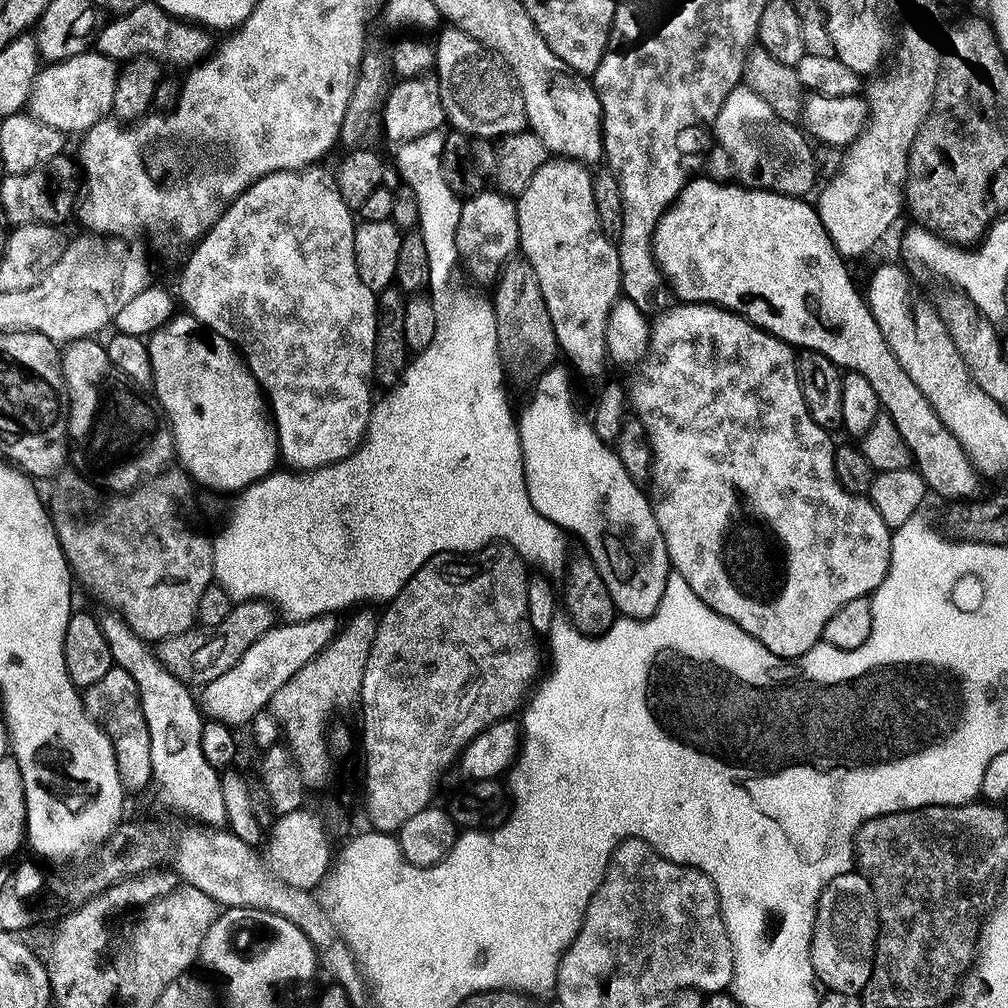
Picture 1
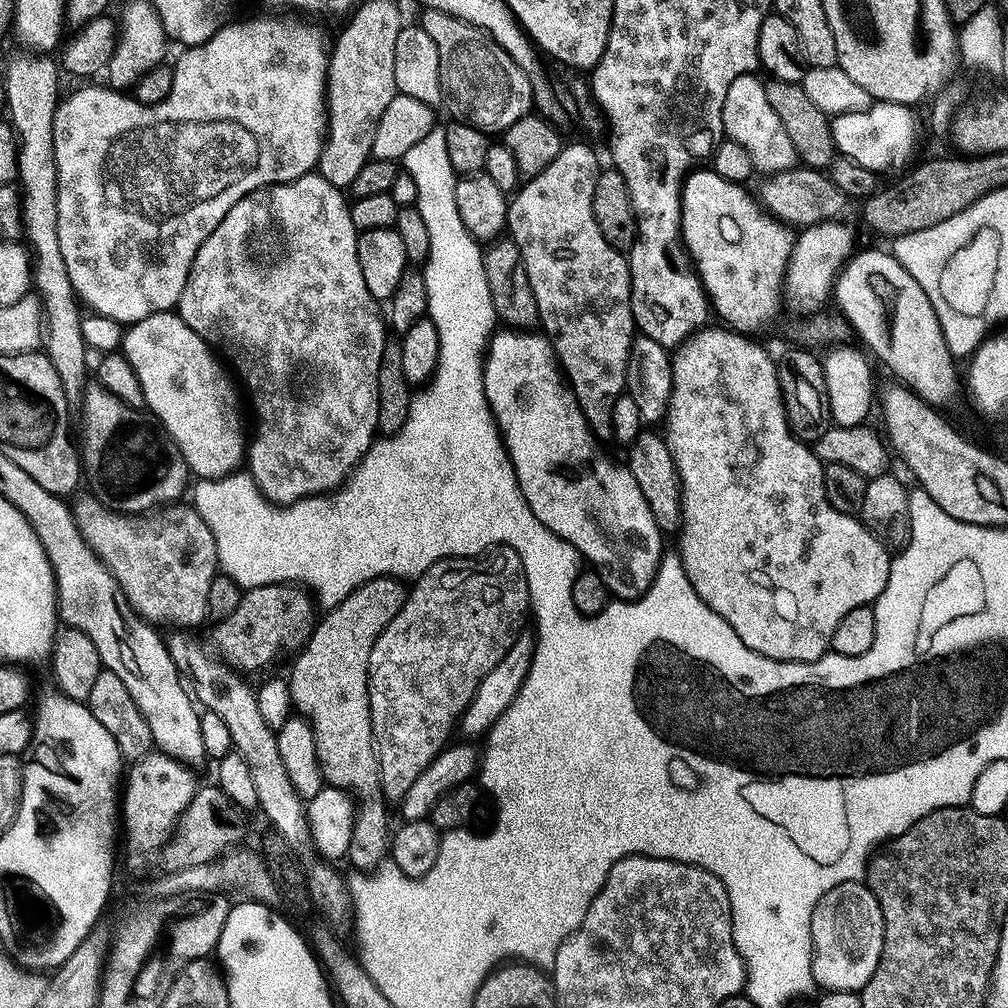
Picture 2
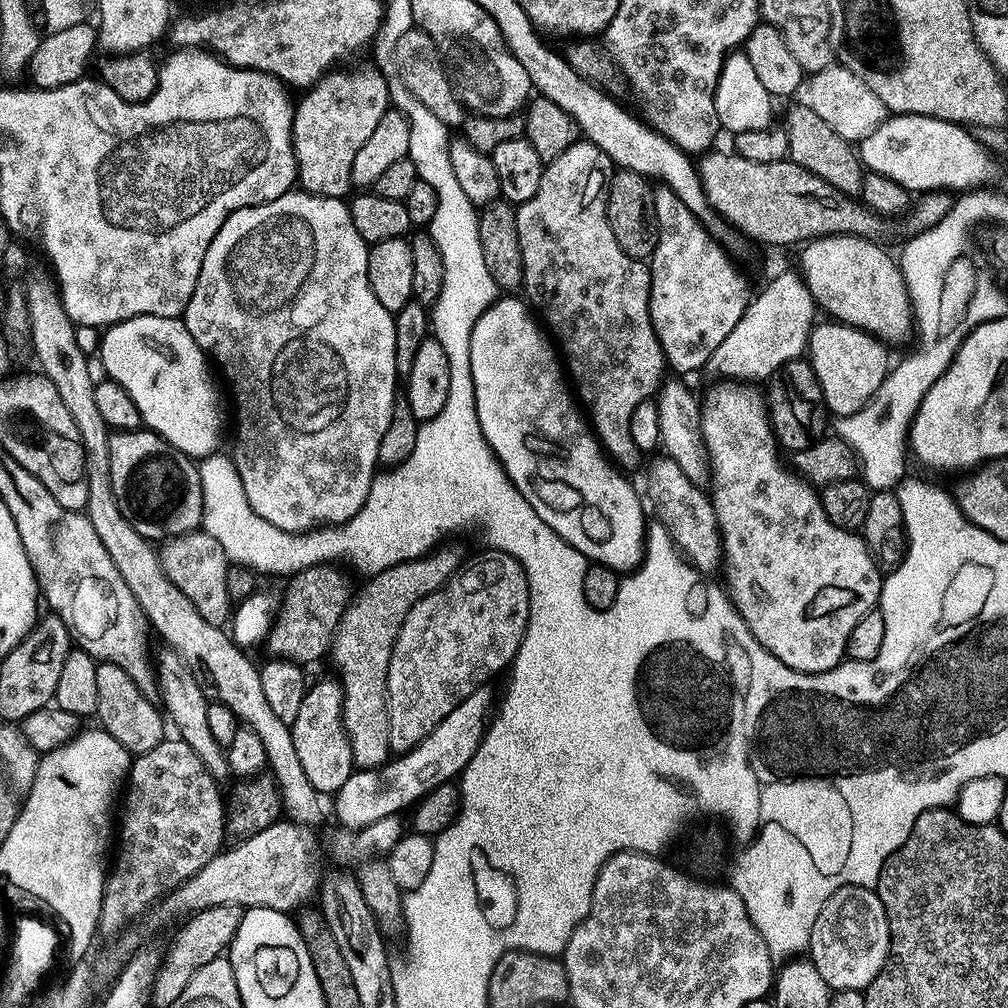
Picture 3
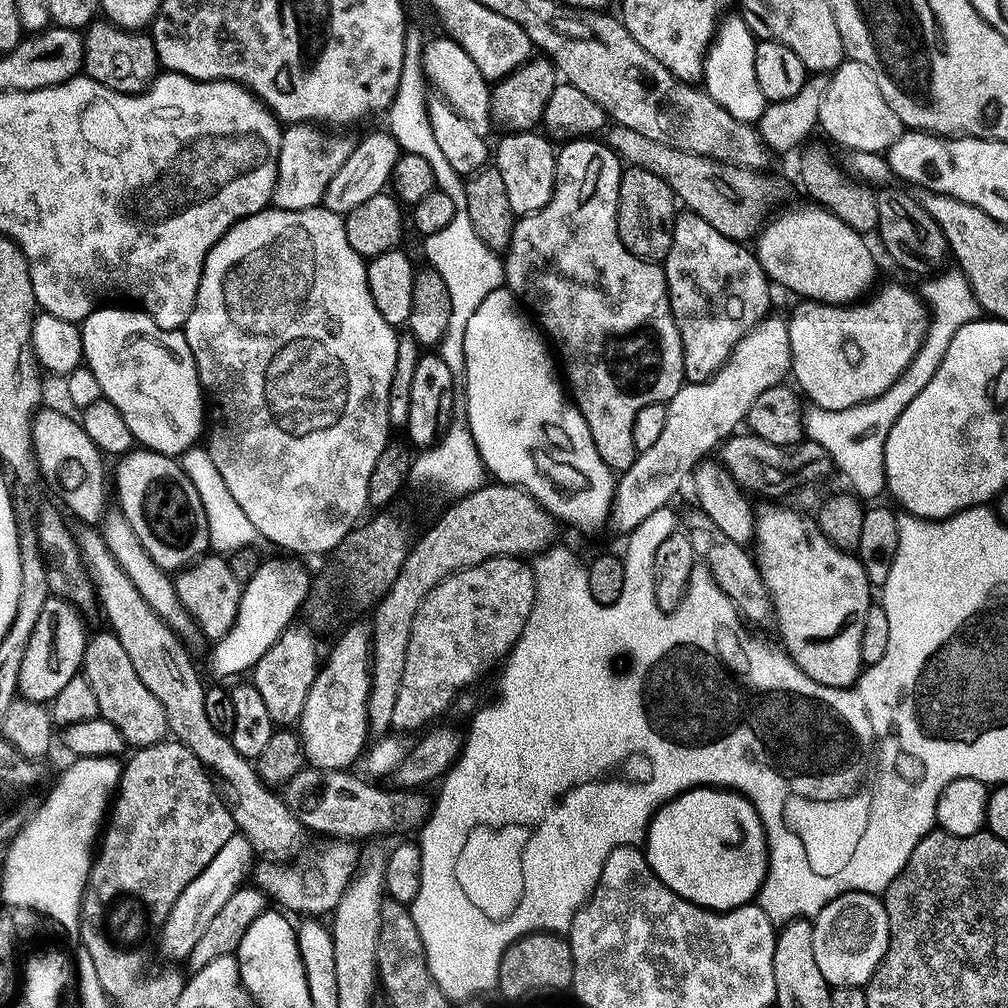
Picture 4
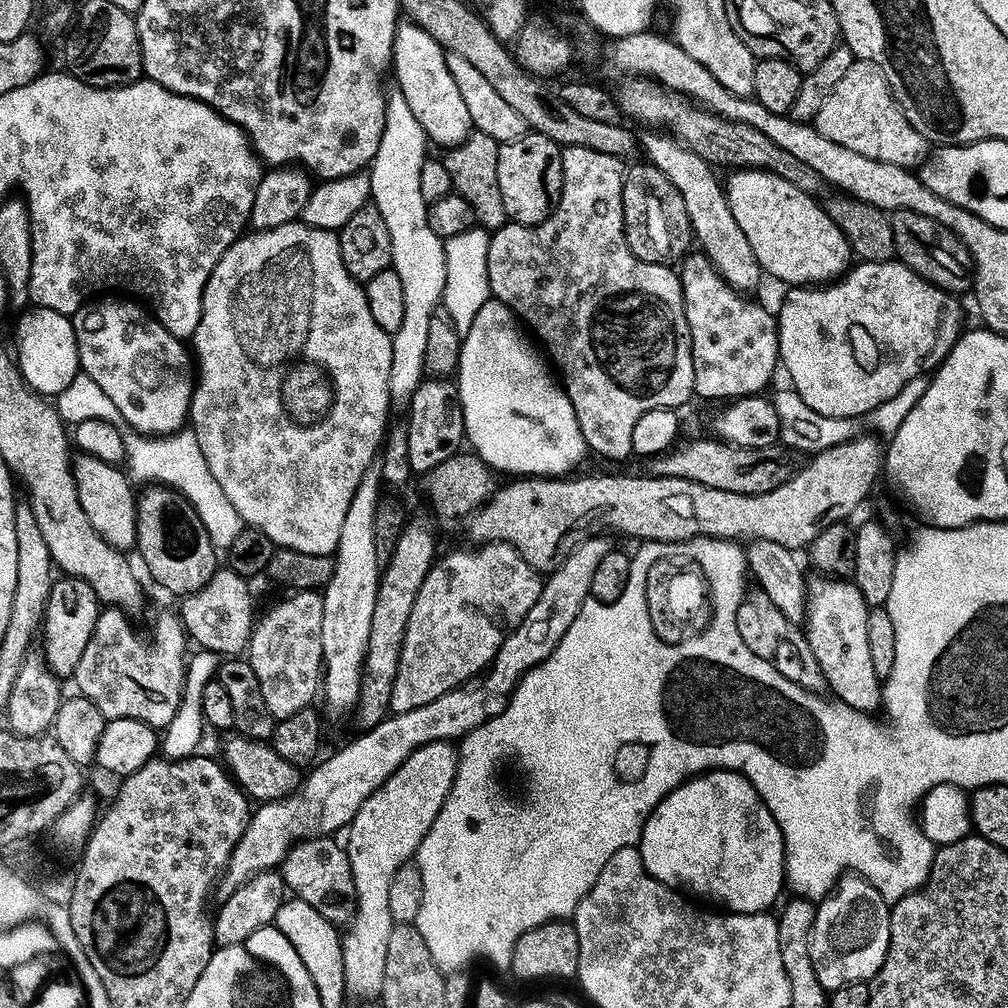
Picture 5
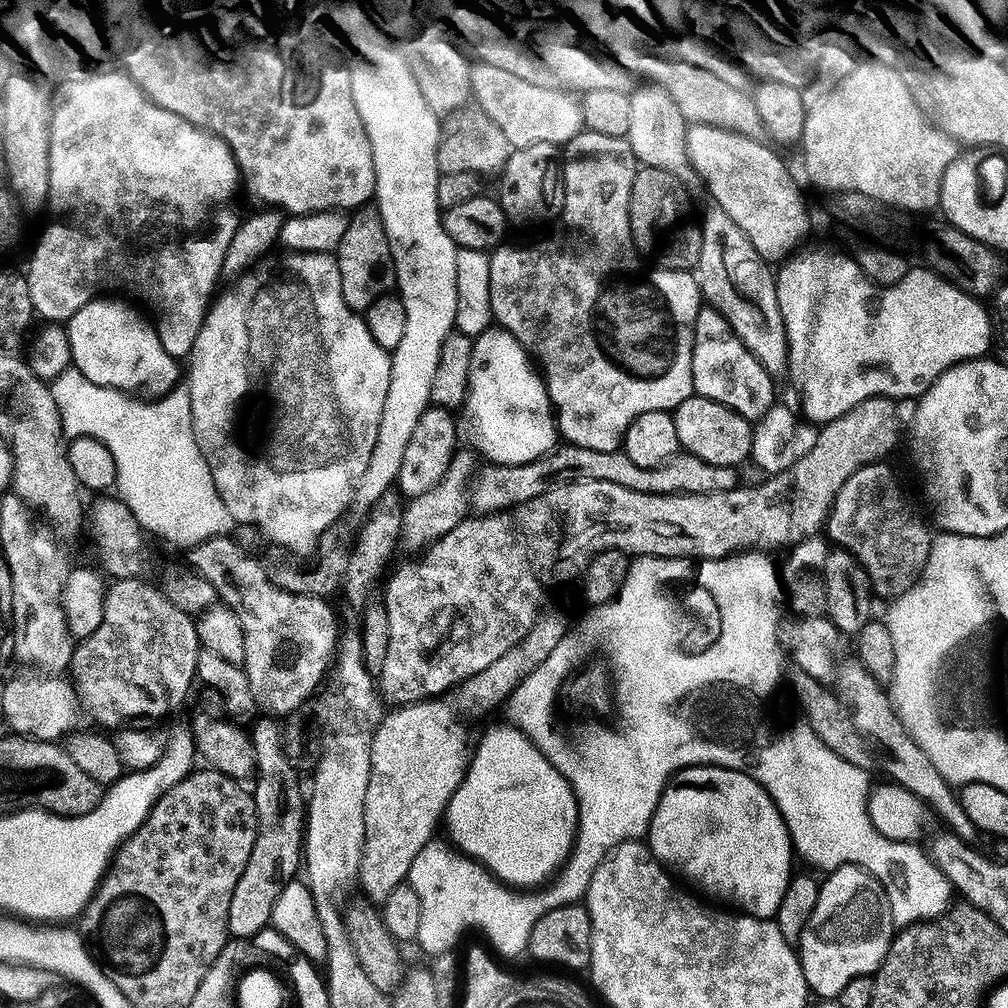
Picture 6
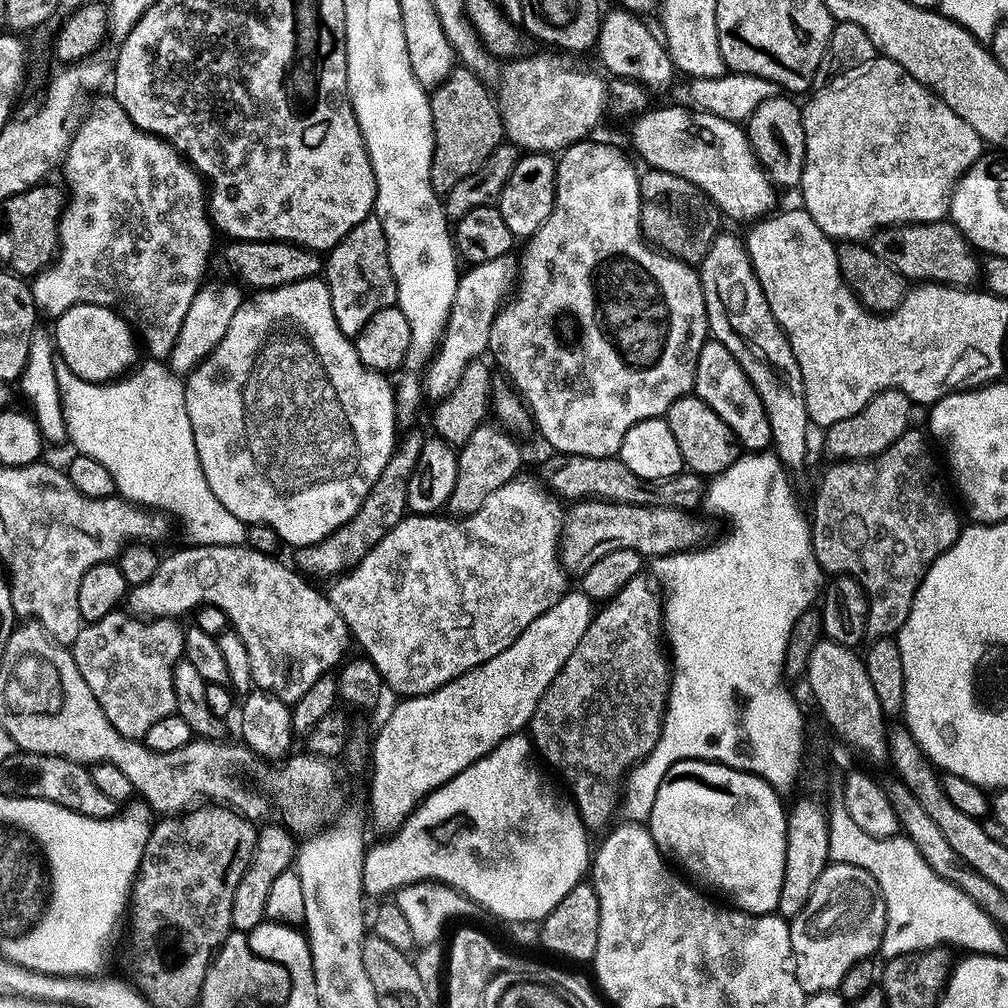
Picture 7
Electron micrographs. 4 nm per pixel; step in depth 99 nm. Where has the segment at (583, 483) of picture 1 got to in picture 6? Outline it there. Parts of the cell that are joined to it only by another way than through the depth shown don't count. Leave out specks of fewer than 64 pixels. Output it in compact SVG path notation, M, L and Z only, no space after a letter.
M489 326L481 336L472 340L466 409L472 415L472 424L480 435L479 451L484 451L493 464L531 464L557 447L556 413L552 399L548 397L548 385L544 383L543 375L528 363L530 357L524 347L499 326Z

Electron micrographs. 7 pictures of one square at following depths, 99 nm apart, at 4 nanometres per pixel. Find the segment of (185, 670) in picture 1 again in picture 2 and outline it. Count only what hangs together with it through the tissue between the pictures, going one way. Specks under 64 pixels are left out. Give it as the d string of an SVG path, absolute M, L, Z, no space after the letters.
M263 584L261 588L247 589L243 593L244 597L237 602L236 609L213 630L212 640L217 648L215 651L231 667L245 670L270 663L284 643L299 649L311 636L314 627L313 601L303 594L299 587L288 584Z

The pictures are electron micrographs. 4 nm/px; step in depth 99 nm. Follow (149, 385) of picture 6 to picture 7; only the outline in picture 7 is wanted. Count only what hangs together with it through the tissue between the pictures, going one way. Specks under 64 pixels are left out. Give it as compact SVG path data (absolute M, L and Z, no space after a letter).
M76 304L55 317L54 324L55 351L59 359L64 360L74 374L78 374L78 378L92 380L96 384L111 382L123 377L137 363L138 340L134 329L115 307Z

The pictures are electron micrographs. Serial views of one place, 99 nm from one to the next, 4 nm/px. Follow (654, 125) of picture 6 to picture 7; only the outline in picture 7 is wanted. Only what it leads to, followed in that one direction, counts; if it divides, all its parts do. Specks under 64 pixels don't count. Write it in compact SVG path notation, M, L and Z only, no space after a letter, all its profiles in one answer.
M617 6L612 13L605 15L600 22L600 39L598 53L600 60L613 73L613 77L621 80L636 80L643 84L649 93L664 92L672 84L674 67L668 56L668 50L662 43L661 37L656 36L643 24L637 13L629 12Z

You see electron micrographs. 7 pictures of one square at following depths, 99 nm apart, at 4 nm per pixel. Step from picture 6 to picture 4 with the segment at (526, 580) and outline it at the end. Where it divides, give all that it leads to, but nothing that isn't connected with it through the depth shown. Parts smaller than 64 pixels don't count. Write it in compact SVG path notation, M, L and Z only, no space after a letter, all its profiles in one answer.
M495 556L486 562L478 562L478 566L455 572L434 586L434 590L426 594L414 614L402 686L398 690L398 702L394 702L392 728L397 733L409 734L415 728L422 727L427 720L442 715L451 704L453 707L464 690L460 688L474 683L487 668L494 667L496 663L497 667L519 642L535 601L536 575L523 559L514 556Z

